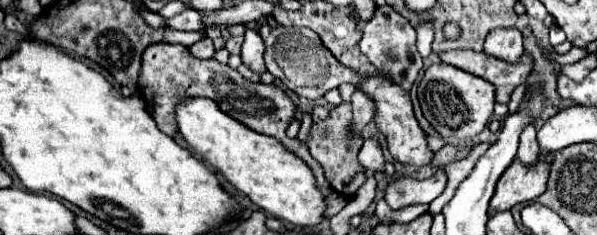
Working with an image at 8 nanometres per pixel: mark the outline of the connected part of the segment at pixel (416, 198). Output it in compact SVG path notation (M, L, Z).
M440 170L428 180L393 177L384 188L384 198L392 210L400 210L412 204L430 204L446 188L446 174Z

